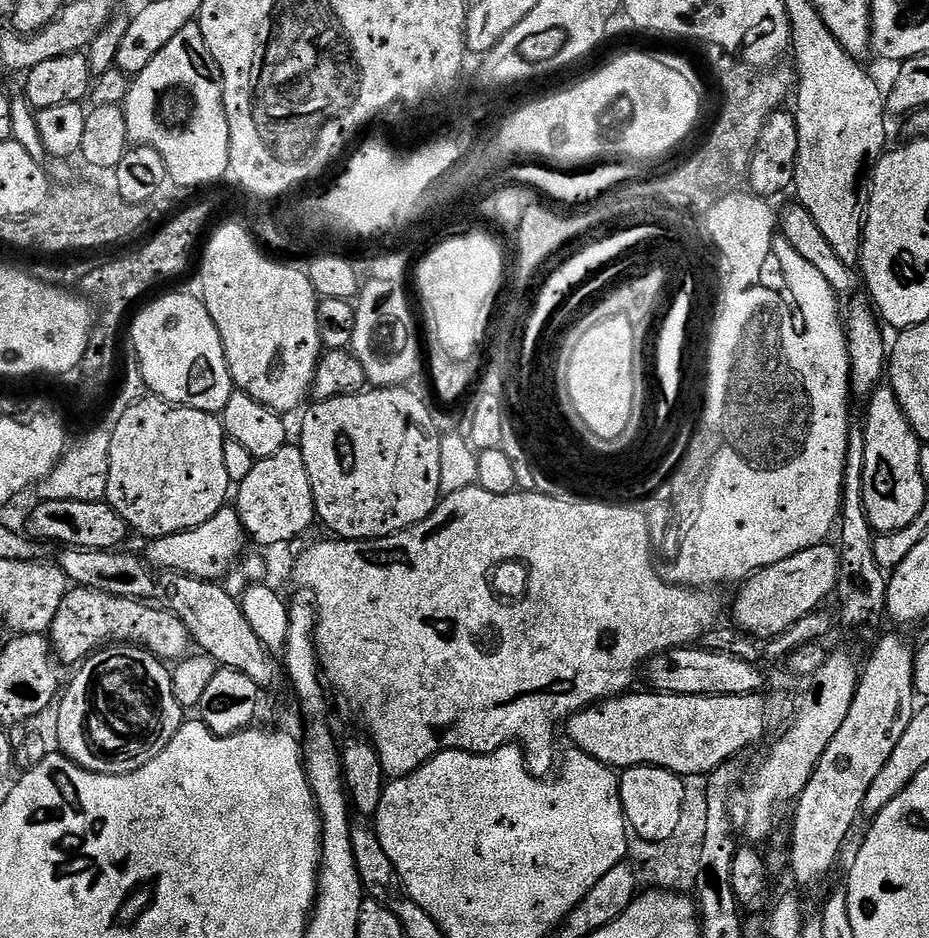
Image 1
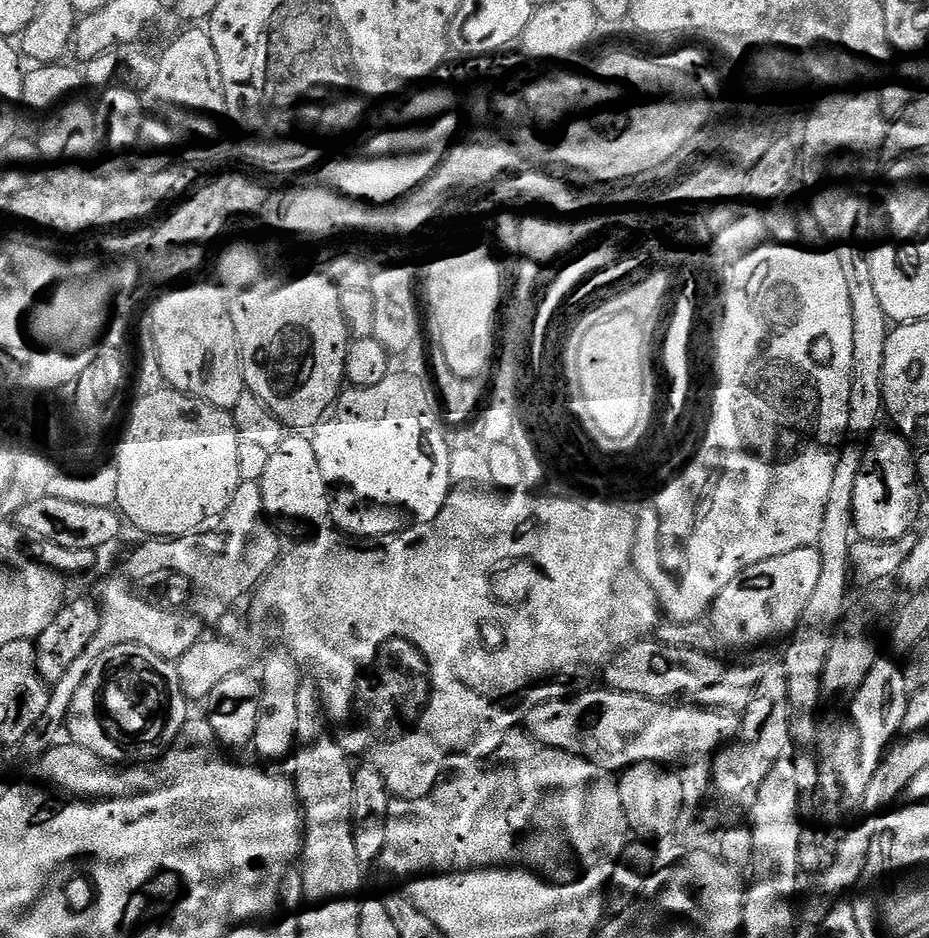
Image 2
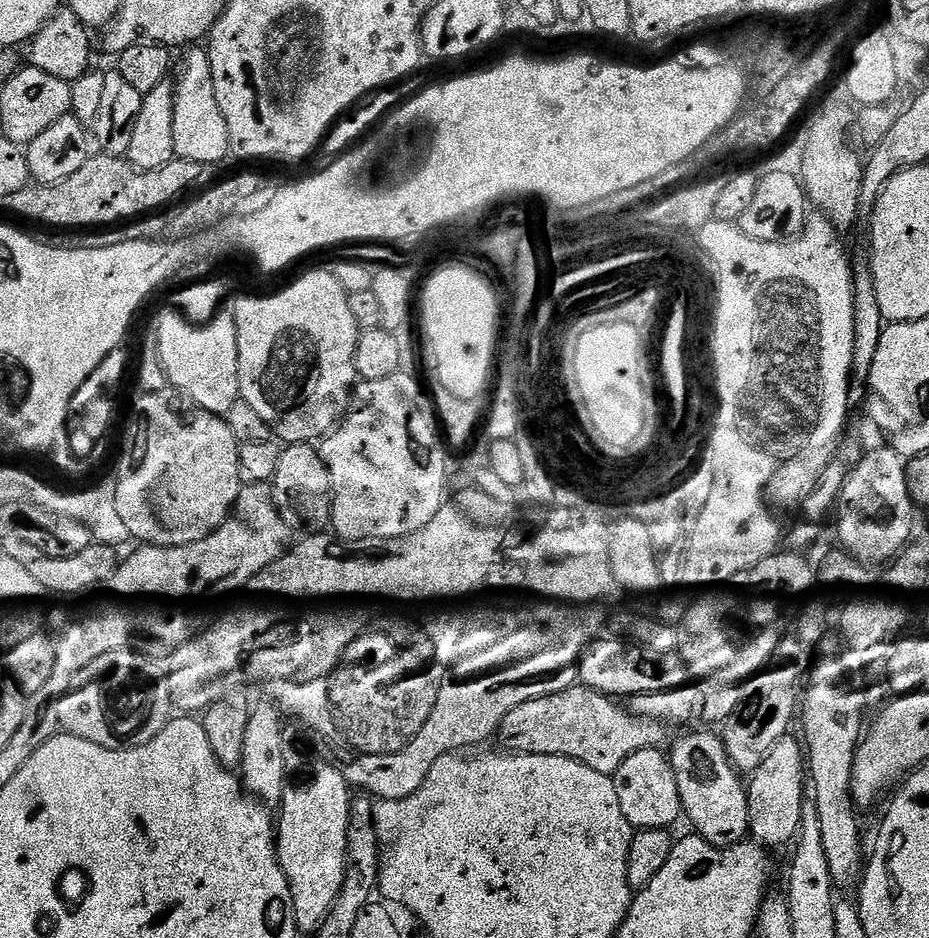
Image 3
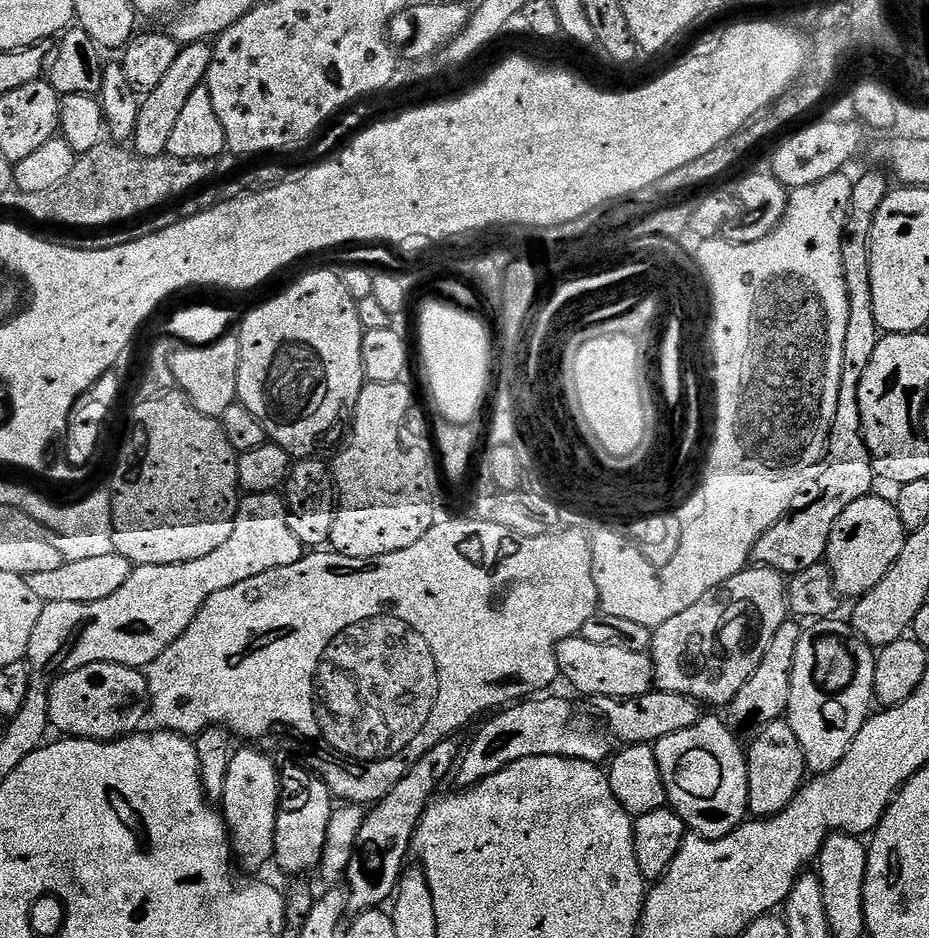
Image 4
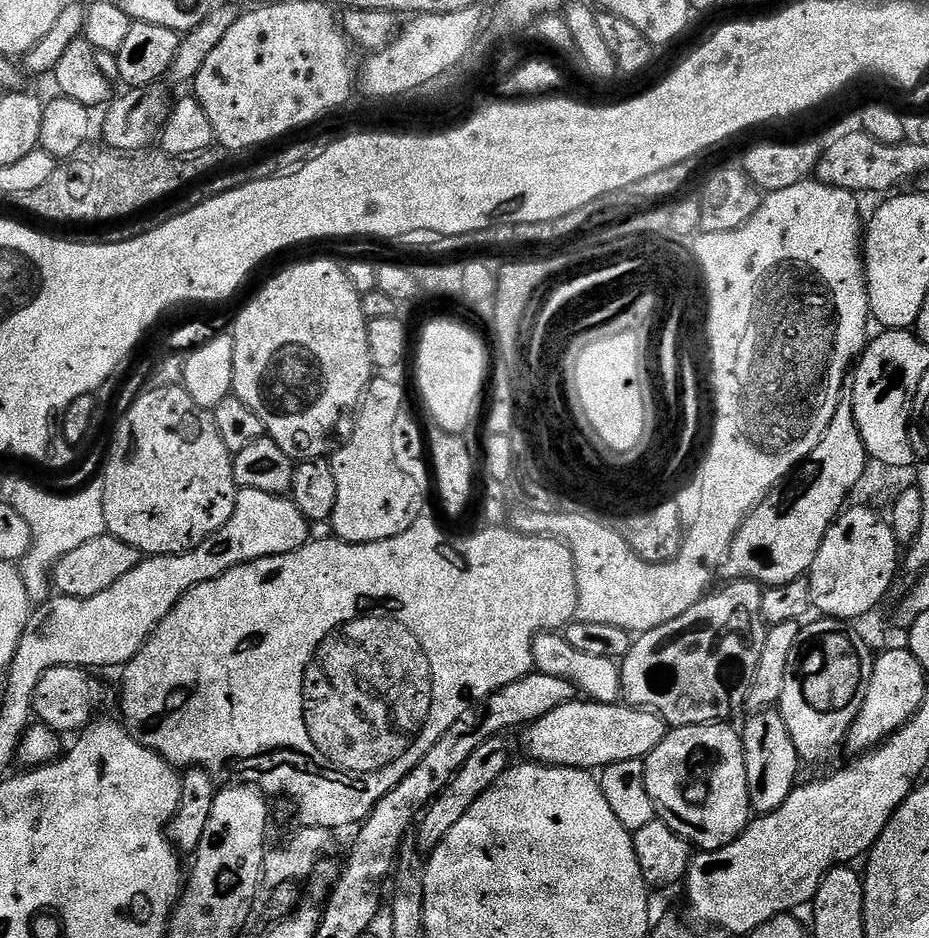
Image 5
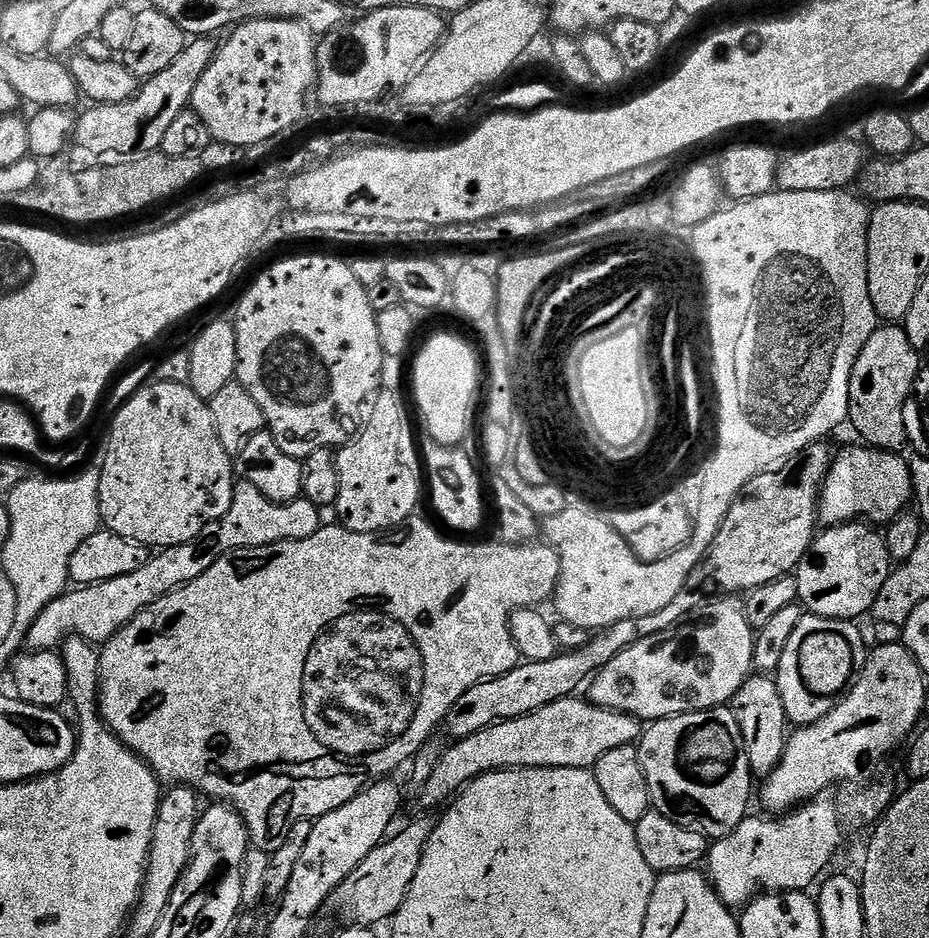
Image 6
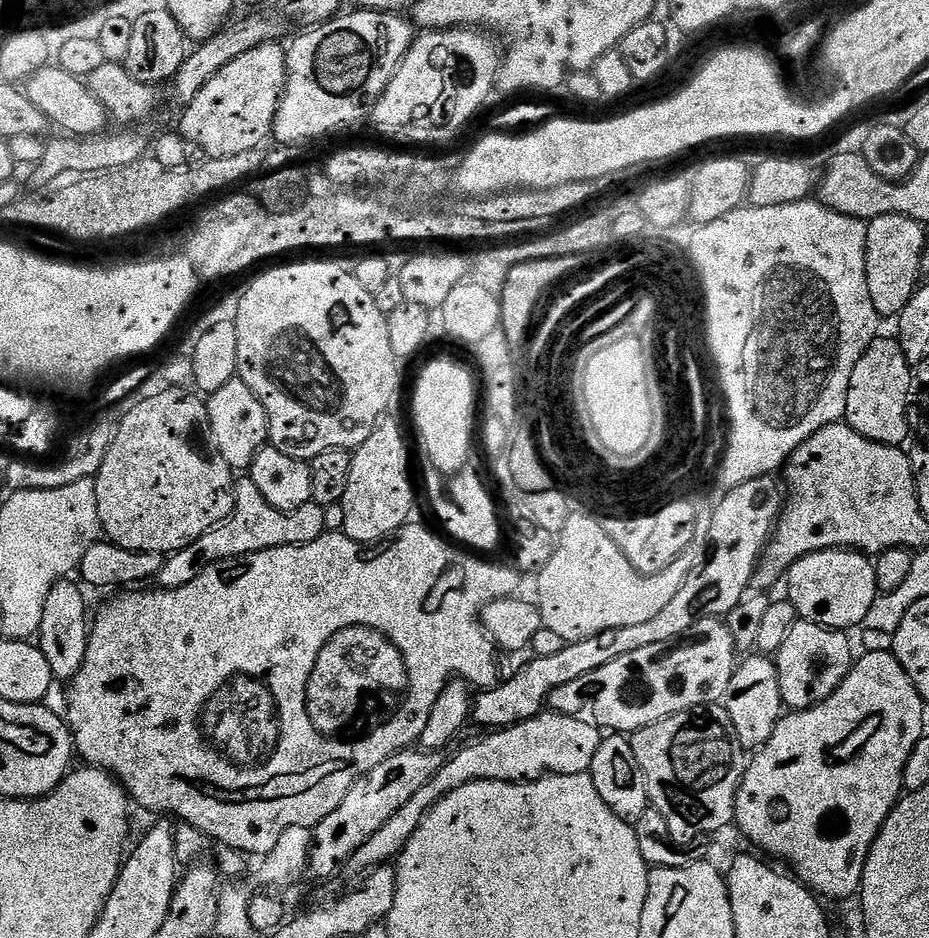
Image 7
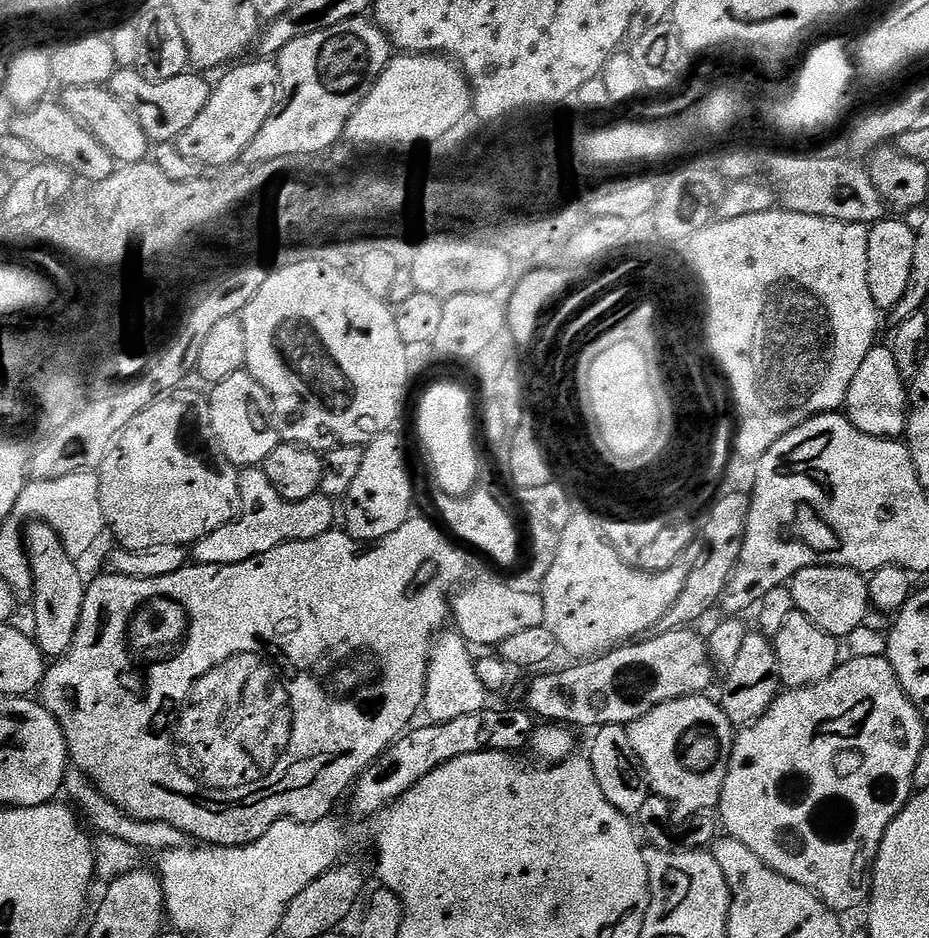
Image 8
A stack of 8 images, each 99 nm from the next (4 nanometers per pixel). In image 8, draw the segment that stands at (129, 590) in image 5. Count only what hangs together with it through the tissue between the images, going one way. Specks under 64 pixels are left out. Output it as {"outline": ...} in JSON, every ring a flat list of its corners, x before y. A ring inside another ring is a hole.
{"outline":[[263,467,239,469,238,490,240,491,240,515,229,524,216,528,210,534,206,534,197,544,191,545,190,556,197,564,237,564,243,560,249,560,252,556,266,554,278,546,282,546,291,540,309,540,318,538,322,534,333,531,335,520,338,520,338,508,334,505,333,497,317,494,301,500,287,500,274,490,270,478,264,473]]}

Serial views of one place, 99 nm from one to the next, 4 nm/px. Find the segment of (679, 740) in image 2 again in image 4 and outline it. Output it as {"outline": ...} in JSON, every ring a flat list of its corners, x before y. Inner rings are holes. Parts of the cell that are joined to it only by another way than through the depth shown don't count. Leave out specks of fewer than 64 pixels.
{"outline":[[556,696,549,700,528,700,525,704,516,704,505,712,499,712,488,718,493,720,481,726,468,753,459,757,454,780,456,776,461,789,467,790,488,776,498,774,506,766,531,756,568,756,571,760,585,760,597,766,609,759,609,737,596,729,595,722,586,713,575,712,568,700,559,700]]}

